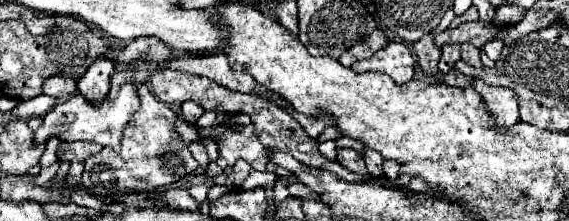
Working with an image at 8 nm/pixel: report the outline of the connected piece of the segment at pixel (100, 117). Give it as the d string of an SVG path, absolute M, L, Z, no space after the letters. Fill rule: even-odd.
M135 39L135 43L129 43L127 47L123 47L117 53L115 73L111 77L111 91L103 103L93 105L81 93L77 93L71 99L65 99L63 103L57 103L43 117L41 127L37 131L33 131L33 145L47 143L51 137L55 137L59 141L67 141L67 143L61 143L57 149L57 157L61 161L71 163L71 169L67 175L67 187L79 185L81 173L83 173L83 163L91 155L99 153L103 147L111 147L113 151L119 151L123 127L127 125L127 119L131 117L131 113L135 113L139 109L139 97L137 97L135 83L147 83L149 77L153 75L153 71L167 65L167 59L169 59L169 51L165 49L163 43L159 43L159 39ZM87 141L93 141L93 143L87 143ZM97 143L103 147L99 147Z

